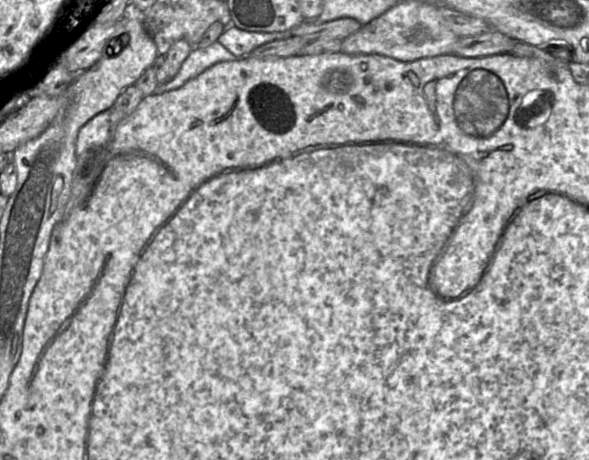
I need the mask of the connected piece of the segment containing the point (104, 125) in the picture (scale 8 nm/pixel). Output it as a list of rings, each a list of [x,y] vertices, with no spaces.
[[[110,109],[100,112],[83,125],[76,139],[76,156],[89,149],[104,149],[111,141]]]

